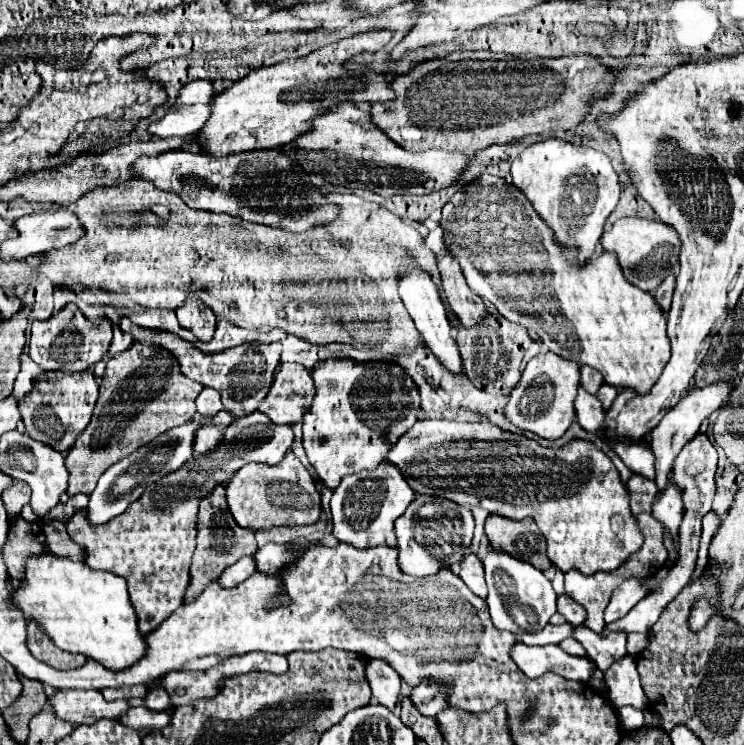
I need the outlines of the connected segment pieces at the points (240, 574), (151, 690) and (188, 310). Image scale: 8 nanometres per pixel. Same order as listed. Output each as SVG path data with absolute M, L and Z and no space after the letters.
M240 559L220 575L220 587L224 589L238 587L242 581L248 579L248 575L252 575L252 571L256 571L254 559Z
M154 683L148 687L148 693L144 697L144 707L150 711L170 711L170 697L166 693L166 689L162 687L162 683Z
M188 299L188 303L184 307L180 307L180 311L176 311L176 315L178 315L178 323L184 329L190 329L196 335L196 339L210 341L214 337L216 315L206 307L200 307L200 303L196 303L196 299Z

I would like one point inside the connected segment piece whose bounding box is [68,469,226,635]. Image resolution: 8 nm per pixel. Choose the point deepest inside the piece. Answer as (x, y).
(150, 545)

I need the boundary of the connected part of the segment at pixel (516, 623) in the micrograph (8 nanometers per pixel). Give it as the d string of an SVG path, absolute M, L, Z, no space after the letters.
M492 547L488 549L488 555L484 559L486 569L486 583L488 583L488 611L492 617L492 623L498 629L510 631L514 635L522 633L536 633L544 625L548 625L550 617L556 613L556 593L550 585L550 581L544 577L542 571L536 571L530 563L520 563L518 559L512 559L510 555L494 553Z

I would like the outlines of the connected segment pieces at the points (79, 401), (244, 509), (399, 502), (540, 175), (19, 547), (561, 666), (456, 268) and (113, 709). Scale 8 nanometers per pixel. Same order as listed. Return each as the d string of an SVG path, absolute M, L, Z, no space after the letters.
M88 371L76 375L44 373L42 379L34 385L34 391L20 401L26 433L32 439L64 453L72 449L78 435L88 427L96 399L98 399L98 385Z
M286 461L276 467L260 467L258 463L244 465L226 487L226 501L234 521L240 527L258 531L282 525L312 525L320 515L320 495L308 471L292 469Z
M380 463L374 471L360 471L346 475L332 495L332 533L340 543L348 543L356 549L370 549L386 543L386 537L394 529L394 521L404 515L406 507L414 499L414 491L406 479L390 463Z
M546 139L540 143L528 145L520 153L520 157L512 161L512 185L526 195L526 199L536 209L538 217L544 219L544 223L552 229L554 239L578 251L576 267L584 267L590 261L590 257L596 253L596 245L600 241L608 215L618 205L620 185L618 185L618 175L610 165L610 159L602 151L596 151L590 147L576 147L570 141L562 141L562 139Z
M22 517L10 527L8 541L4 545L4 559L12 579L24 579L26 563L34 555L48 555L46 537L40 523L28 523Z
M516 639L514 647L510 649L510 657L530 679L536 679L550 671L570 681L588 683L590 675L596 669L596 665L590 659L572 657L564 653L560 647L528 647L520 639Z
M444 253L444 257L438 261L438 269L442 275L442 287L446 293L446 303L458 317L458 321L464 327L472 327L484 319L484 301L468 287L466 277L458 261Z
M58 689L50 697L50 705L58 719L72 725L92 725L100 719L118 719L128 711L128 701L108 703L96 689Z

